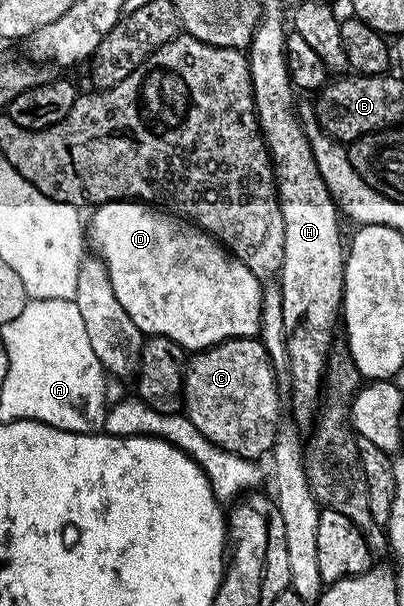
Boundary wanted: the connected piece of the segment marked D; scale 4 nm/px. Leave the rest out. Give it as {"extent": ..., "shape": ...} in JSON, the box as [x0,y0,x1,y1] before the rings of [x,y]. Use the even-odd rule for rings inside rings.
{"extent":[89,201,264,353],"shape":[[[138,201],[105,203],[102,204],[101,209],[92,211],[95,212],[91,215],[91,223],[89,219],[90,246],[91,243],[95,246],[94,254],[102,259],[103,264],[107,267],[109,281],[113,285],[113,293],[117,293],[117,301],[121,301],[121,309],[125,309],[125,313],[129,313],[133,325],[137,325],[137,329],[143,332],[144,336],[160,335],[166,339],[172,339],[180,347],[191,353],[202,353],[208,347],[214,347],[217,343],[224,343],[227,339],[249,339],[258,336],[259,322],[261,321],[261,313],[263,312],[264,284],[261,282],[260,276],[253,274],[215,236],[208,235],[202,227],[196,227],[194,223],[166,209],[160,210],[158,206],[149,203]]]}

